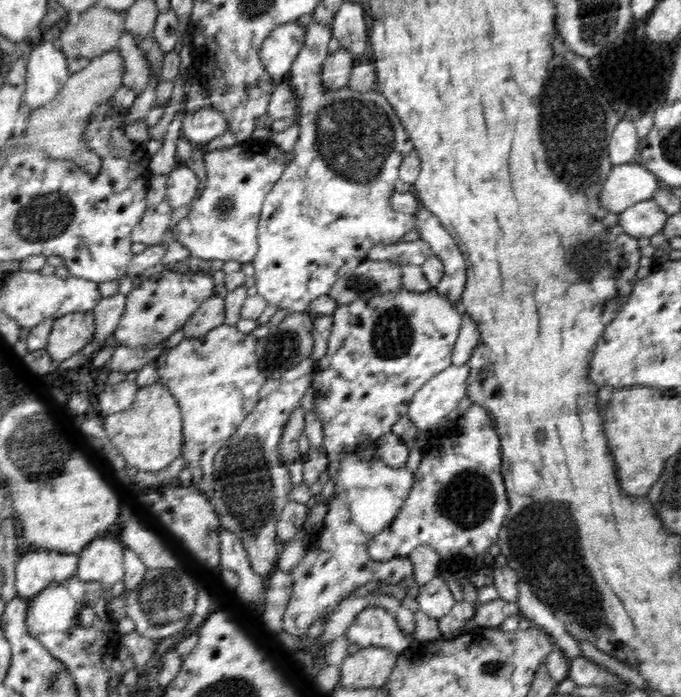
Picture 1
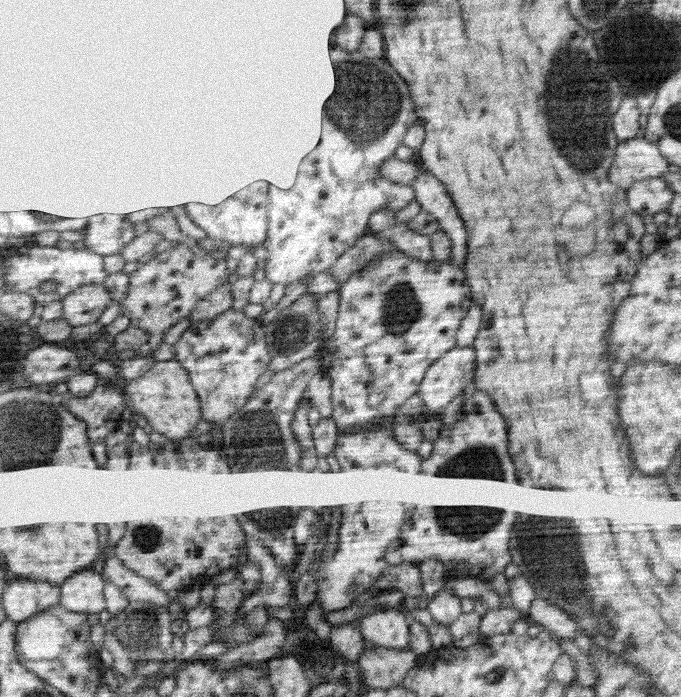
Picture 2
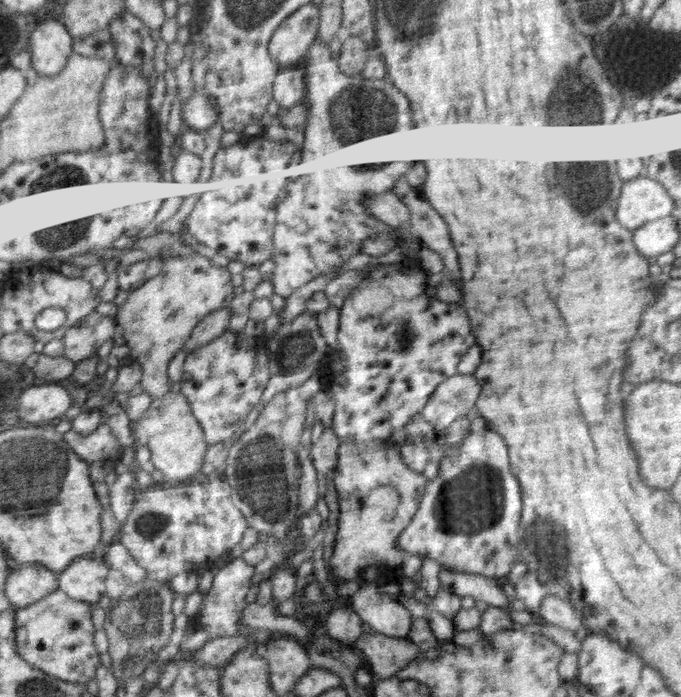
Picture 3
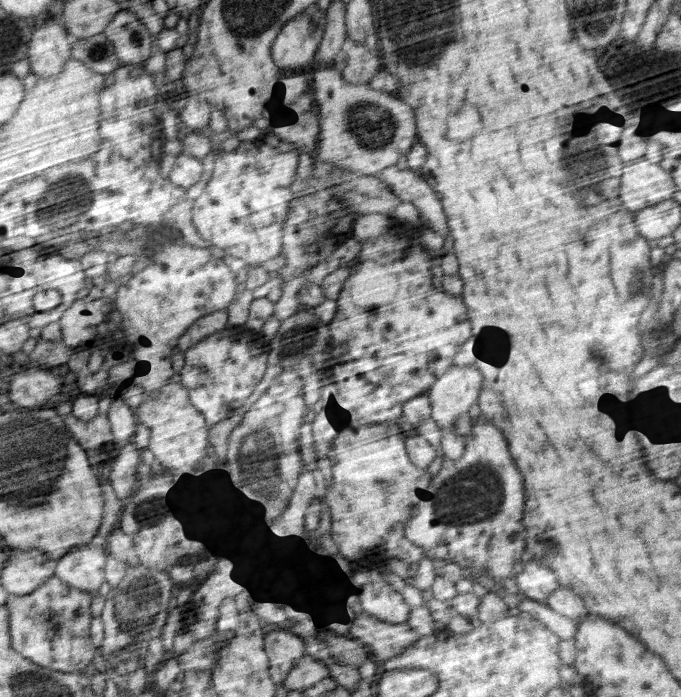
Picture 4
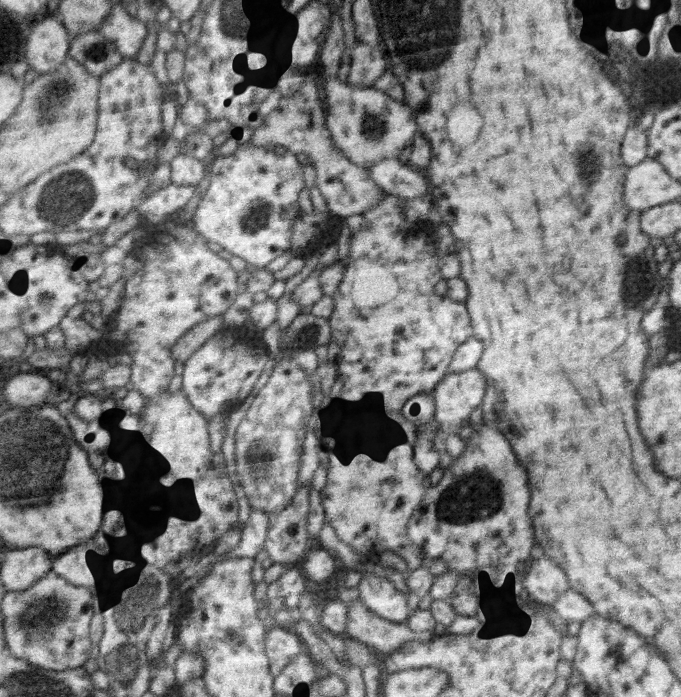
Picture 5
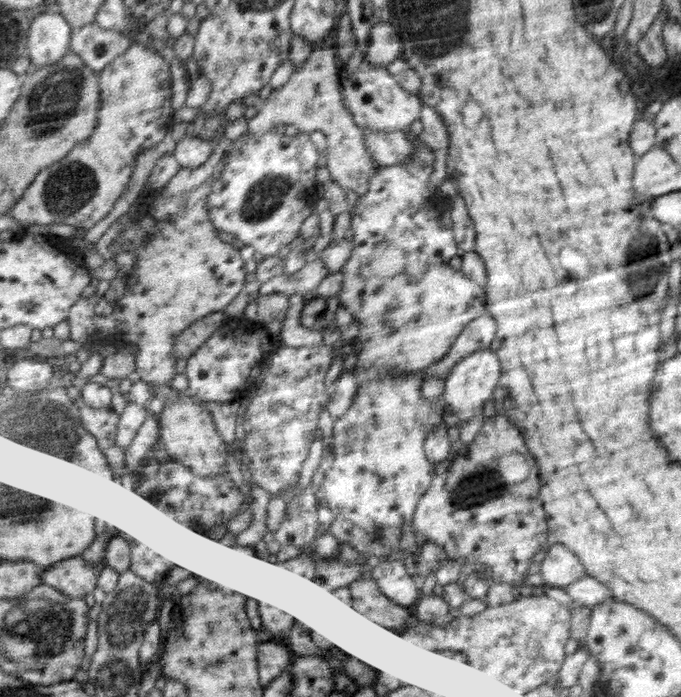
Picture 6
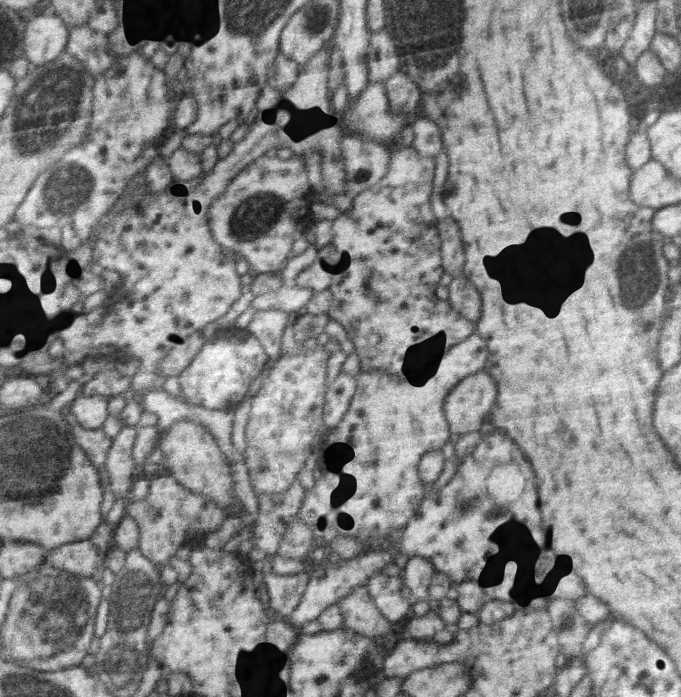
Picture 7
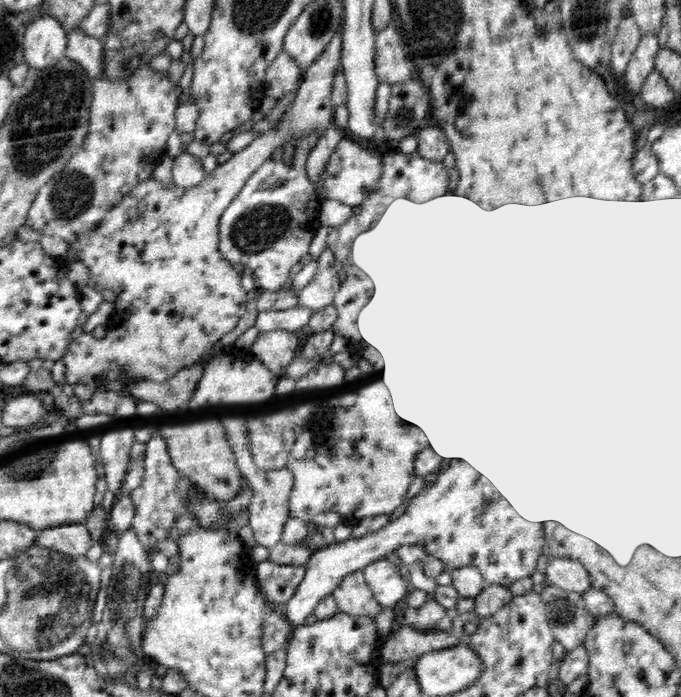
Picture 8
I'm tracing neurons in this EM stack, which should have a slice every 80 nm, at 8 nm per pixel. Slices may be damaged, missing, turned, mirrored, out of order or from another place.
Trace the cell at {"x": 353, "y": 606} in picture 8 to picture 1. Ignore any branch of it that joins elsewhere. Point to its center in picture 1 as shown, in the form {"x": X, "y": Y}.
{"x": 364, "y": 668}

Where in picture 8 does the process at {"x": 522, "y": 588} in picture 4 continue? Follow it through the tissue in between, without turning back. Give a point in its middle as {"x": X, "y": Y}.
{"x": 569, "y": 574}

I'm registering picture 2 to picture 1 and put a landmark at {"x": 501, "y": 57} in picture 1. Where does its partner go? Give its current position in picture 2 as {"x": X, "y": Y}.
{"x": 506, "y": 29}

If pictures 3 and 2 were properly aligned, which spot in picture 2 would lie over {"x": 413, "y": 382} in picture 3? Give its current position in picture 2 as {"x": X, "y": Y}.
{"x": 412, "y": 358}

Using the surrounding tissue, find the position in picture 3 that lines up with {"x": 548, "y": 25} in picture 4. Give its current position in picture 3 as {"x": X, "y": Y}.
{"x": 546, "y": 10}

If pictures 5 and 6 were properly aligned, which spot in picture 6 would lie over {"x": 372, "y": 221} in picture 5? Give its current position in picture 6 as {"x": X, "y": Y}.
{"x": 384, "y": 197}

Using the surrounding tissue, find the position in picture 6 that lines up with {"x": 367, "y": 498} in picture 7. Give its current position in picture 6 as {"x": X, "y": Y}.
{"x": 374, "y": 484}

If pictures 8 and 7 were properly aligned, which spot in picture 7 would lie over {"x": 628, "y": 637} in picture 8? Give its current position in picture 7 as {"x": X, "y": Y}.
{"x": 630, "y": 642}

